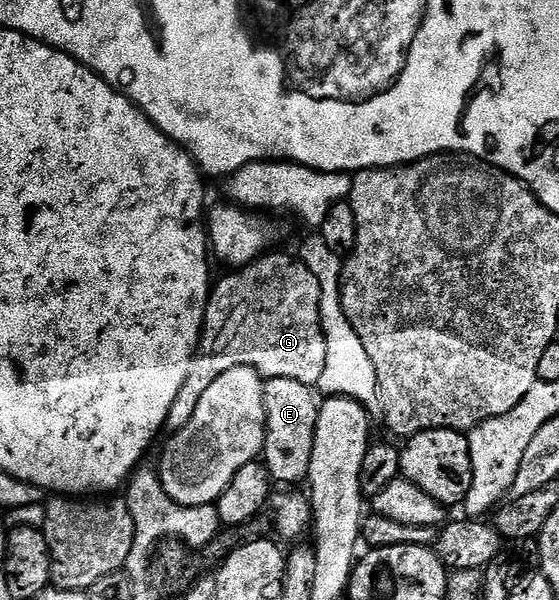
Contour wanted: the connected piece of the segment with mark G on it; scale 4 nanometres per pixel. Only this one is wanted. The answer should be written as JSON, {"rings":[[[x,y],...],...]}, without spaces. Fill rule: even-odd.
{"rings":[[[262,254],[245,267],[230,271],[230,276],[222,275],[217,280],[221,288],[215,283],[212,285],[212,289],[217,291],[217,300],[221,300],[221,312],[225,312],[225,308],[229,308],[229,312],[225,312],[225,316],[214,317],[214,320],[221,322],[214,323],[214,330],[208,334],[213,336],[213,344],[209,344],[209,352],[196,353],[192,361],[196,371],[183,382],[180,393],[182,397],[197,399],[203,390],[207,390],[217,373],[232,368],[254,368],[262,378],[291,378],[310,386],[319,382],[327,356],[324,336],[320,331],[321,287],[300,259],[269,255]]]}

